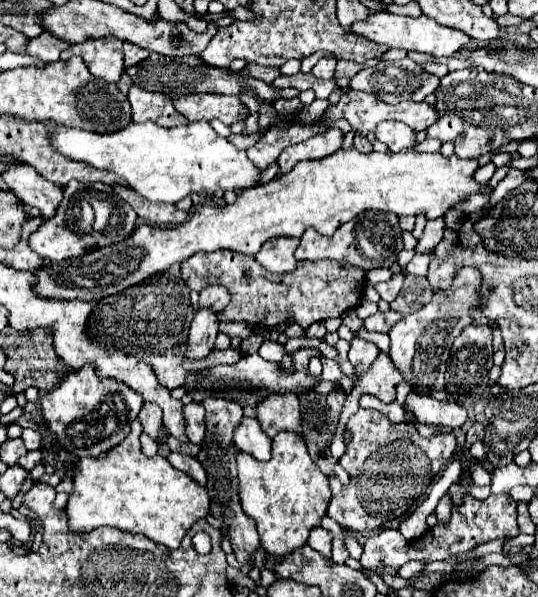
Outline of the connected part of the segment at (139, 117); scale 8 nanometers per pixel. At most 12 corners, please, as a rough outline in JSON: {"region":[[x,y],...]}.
{"region":[[132,86],[132,122],[164,128],[188,124],[164,94]]}

